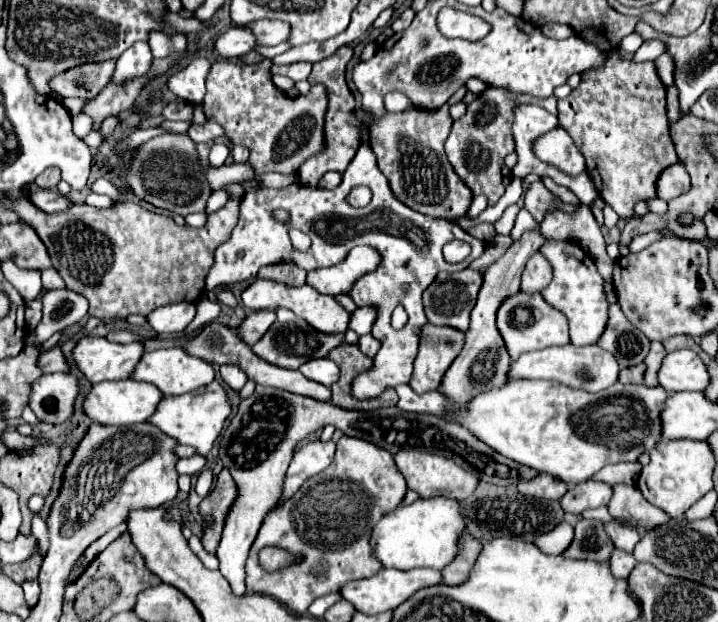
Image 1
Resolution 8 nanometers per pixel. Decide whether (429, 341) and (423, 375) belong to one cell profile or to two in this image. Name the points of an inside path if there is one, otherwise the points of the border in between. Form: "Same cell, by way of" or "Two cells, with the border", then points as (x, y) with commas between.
Same cell, by way of (426, 358)

